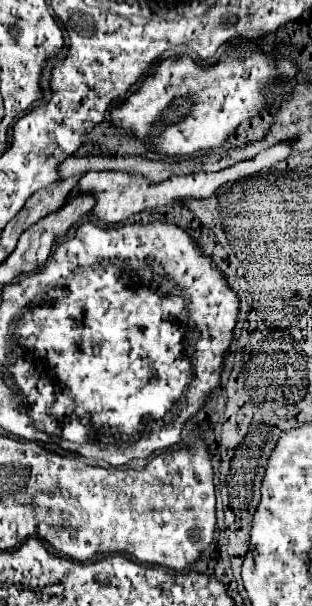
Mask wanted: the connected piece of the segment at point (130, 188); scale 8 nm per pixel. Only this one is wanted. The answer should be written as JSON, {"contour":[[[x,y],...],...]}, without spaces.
{"contour":[[[280,142],[268,150],[262,150],[258,152],[256,158],[252,160],[244,160],[244,162],[236,162],[234,166],[226,168],[226,170],[220,170],[220,172],[212,172],[212,174],[206,174],[206,172],[198,172],[198,174],[186,174],[186,176],[170,176],[168,180],[164,182],[158,182],[158,184],[152,184],[148,182],[142,174],[128,174],[128,172],[114,172],[114,170],[106,170],[106,172],[88,172],[82,176],[82,180],[78,182],[78,186],[70,192],[68,198],[74,198],[74,194],[80,194],[80,192],[92,192],[96,196],[96,206],[94,206],[94,214],[104,220],[104,222],[124,222],[128,220],[132,214],[138,214],[146,208],[156,208],[156,206],[164,206],[164,204],[170,204],[174,200],[180,200],[180,198],[186,198],[186,196],[194,196],[194,198],[208,198],[218,186],[226,184],[226,182],[234,182],[234,180],[240,180],[244,176],[250,176],[250,174],[256,174],[264,168],[270,168],[272,164],[284,160],[288,154],[292,152],[292,146],[286,144],[286,142]]]}

